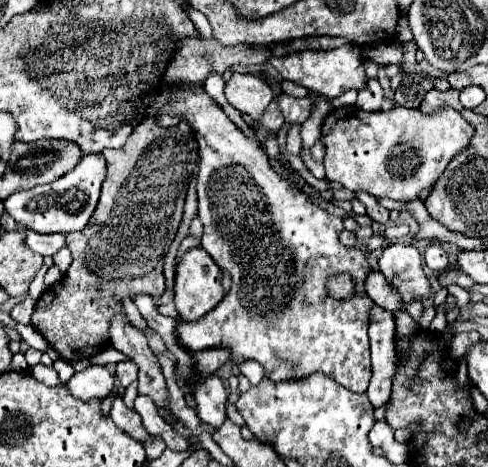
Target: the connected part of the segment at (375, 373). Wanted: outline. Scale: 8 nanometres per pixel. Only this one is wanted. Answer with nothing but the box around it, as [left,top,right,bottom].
[366,305,396,407]

